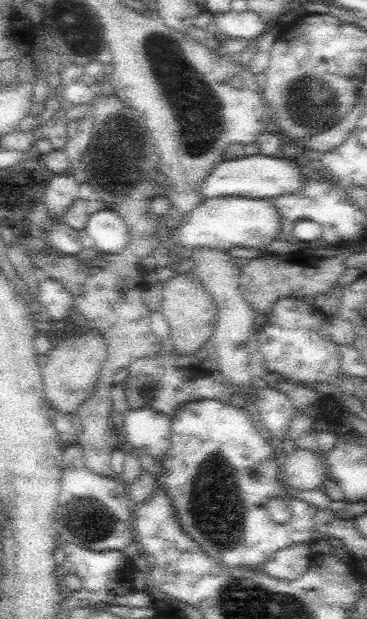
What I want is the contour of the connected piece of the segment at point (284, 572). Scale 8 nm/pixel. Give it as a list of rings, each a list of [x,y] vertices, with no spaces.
[[[311,542],[293,544],[280,549],[274,556],[260,566],[270,578],[278,580],[296,580],[300,578],[310,566],[310,555],[314,553],[310,549]]]

